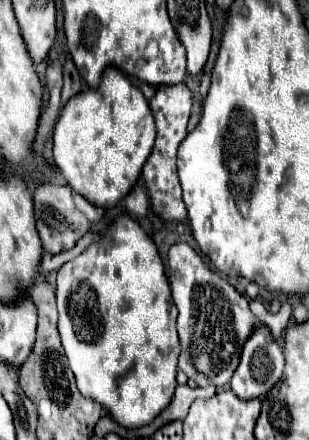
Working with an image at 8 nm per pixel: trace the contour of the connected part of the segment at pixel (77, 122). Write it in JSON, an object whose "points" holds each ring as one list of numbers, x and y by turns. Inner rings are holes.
{"points":[[106,68,100,86,64,104,54,130,54,160,72,186,90,204,114,208,136,184,156,138,154,118,144,94,118,68]]}

